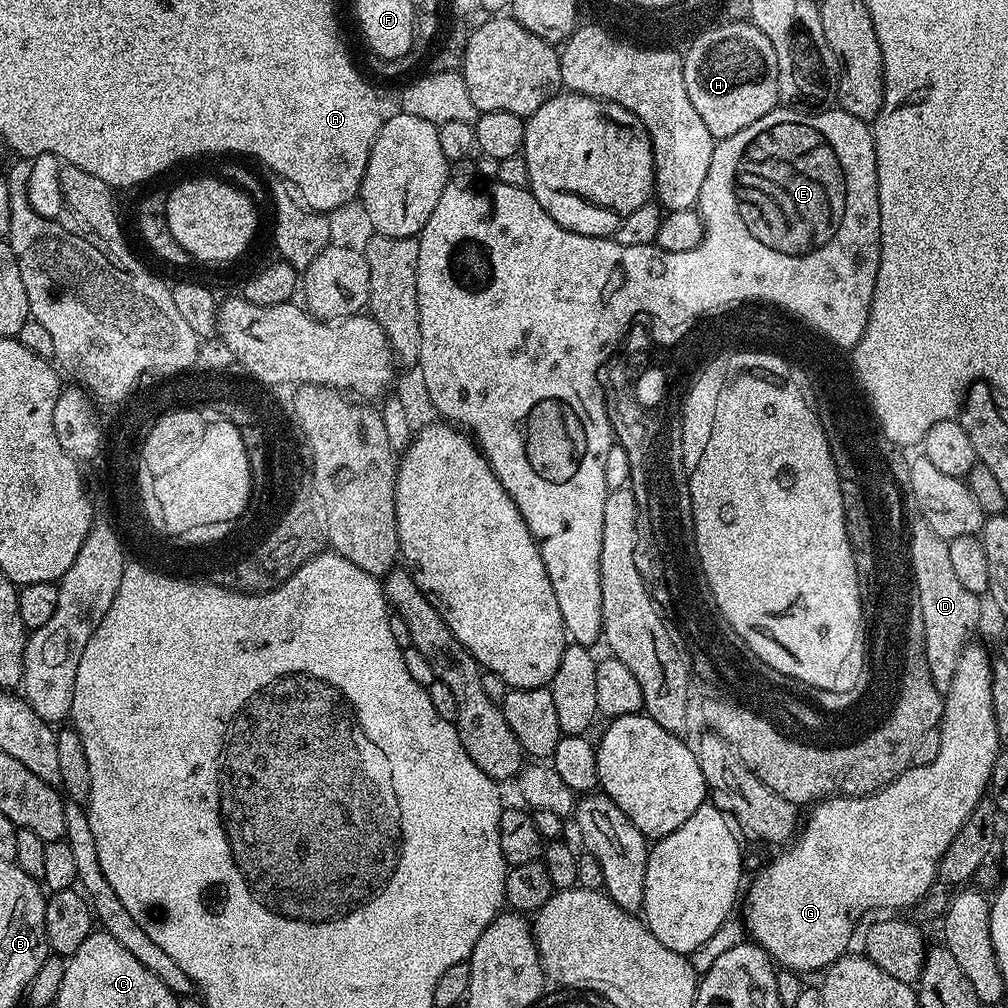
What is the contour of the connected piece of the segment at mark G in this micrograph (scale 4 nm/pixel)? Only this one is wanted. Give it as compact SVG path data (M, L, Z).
M969 642L964 645L962 654L958 658L958 666L954 666L954 678L948 684L948 689L943 693L944 713L938 725L940 733L940 745L938 754L934 762L929 764L916 764L907 768L894 782L890 782L885 788L879 788L877 792L872 792L868 796L833 796L829 799L819 801L811 809L808 821L803 821L802 827L797 831L794 839L780 852L760 873L756 876L756 881L752 885L747 885L748 905L744 908L742 923L747 935L761 948L767 950L769 956L781 969L788 969L792 972L805 974L805 972L823 973L831 966L837 958L845 955L849 951L848 943L852 940L852 923L863 914L864 908L908 908L911 904L919 905L924 897L933 891L932 883L938 880L940 863L950 846L954 842L954 834L962 830L966 818L978 806L980 800L985 799L990 788L992 771L996 757L1002 751L998 726L994 718L994 698L992 697L992 665L993 661L988 660L988 652L977 642Z

